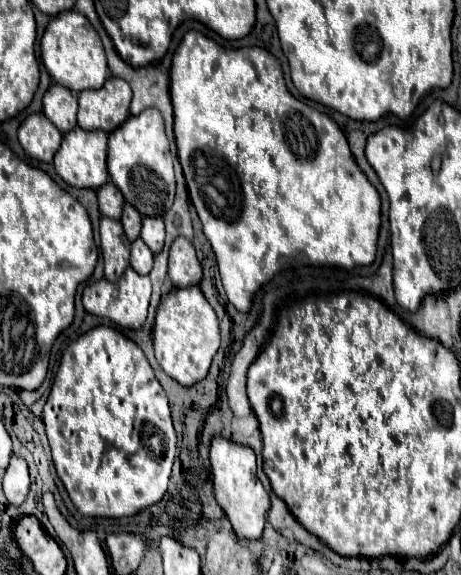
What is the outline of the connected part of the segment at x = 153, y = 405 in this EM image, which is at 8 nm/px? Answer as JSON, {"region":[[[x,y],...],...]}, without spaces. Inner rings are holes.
{"region":[[[100,325],[100,327],[90,329],[88,333],[84,333],[82,337],[78,337],[76,341],[72,341],[66,347],[66,351],[62,353],[60,367],[58,367],[58,373],[54,377],[54,383],[52,383],[48,401],[44,405],[42,421],[44,421],[44,415],[46,415],[46,435],[48,435],[48,441],[50,441],[50,449],[54,451],[54,465],[56,465],[58,477],[62,479],[62,483],[64,483],[70,499],[72,499],[72,503],[76,505],[76,509],[82,515],[86,515],[86,517],[128,517],[128,515],[136,515],[138,511],[142,511],[142,509],[158,503],[164,497],[177,449],[177,437],[173,427],[170,409],[168,409],[168,397],[166,397],[162,385],[156,381],[154,371],[152,371],[148,359],[144,357],[142,349],[134,341],[130,341],[128,337],[124,337],[120,331],[116,331],[112,327],[106,327],[106,325]],[[144,433],[162,433],[164,435],[166,445],[164,445],[164,453],[162,455],[156,455],[150,447],[146,447],[142,443],[142,435]]]}

